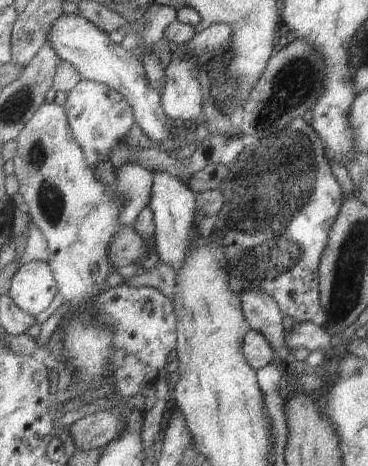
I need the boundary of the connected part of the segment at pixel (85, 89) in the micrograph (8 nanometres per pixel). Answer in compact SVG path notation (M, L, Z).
M82 78L81 82L68 92L64 106L75 138L92 169L99 166L97 162L110 160L114 148L123 143L123 138L131 132L131 128L136 123L130 102L118 90L85 78Z

